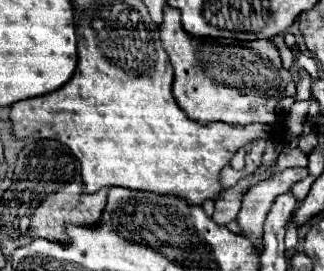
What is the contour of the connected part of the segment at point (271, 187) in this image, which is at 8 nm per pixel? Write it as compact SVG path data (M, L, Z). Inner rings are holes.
M297 167L285 169L283 173L257 183L255 187L251 187L245 193L237 223L241 225L243 235L247 235L247 239L251 239L251 243L255 243L263 237L263 231L261 231L263 221L265 221L265 215L271 209L275 197L289 191L303 177L303 171L307 171L307 169L297 169Z

